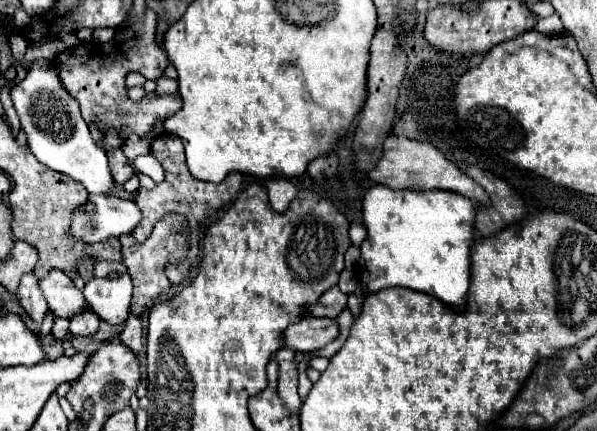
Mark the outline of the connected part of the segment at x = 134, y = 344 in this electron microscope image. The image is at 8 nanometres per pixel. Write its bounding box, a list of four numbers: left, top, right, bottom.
[119,316,143,356]

